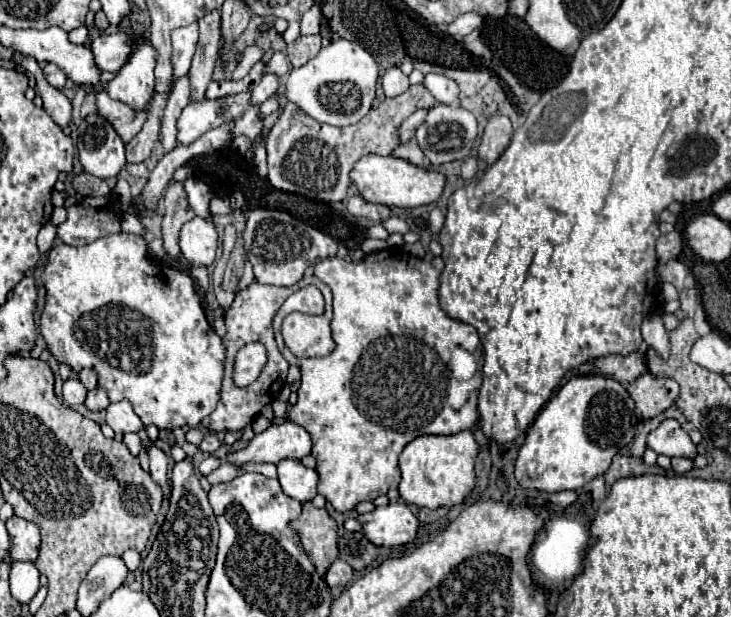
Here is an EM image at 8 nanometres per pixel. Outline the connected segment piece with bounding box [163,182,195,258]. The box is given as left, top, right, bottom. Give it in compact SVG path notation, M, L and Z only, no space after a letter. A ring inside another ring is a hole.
M175 182L165 192L165 218L163 218L163 242L165 250L171 258L179 256L179 230L185 222L189 222L195 212L189 206L187 192L183 182Z

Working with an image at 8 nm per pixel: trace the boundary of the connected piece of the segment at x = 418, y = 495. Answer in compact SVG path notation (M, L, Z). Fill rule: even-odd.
M471 430L449 436L417 436L405 446L399 456L401 466L401 484L399 494L407 504L419 508L439 508L439 506L457 506L461 504L471 490L475 488L475 460L479 454L479 444Z

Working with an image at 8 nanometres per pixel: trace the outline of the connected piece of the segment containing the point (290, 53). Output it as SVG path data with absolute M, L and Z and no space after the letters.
M301 36L301 40L295 40L287 44L287 58L293 68L307 64L315 54L321 50L321 36Z

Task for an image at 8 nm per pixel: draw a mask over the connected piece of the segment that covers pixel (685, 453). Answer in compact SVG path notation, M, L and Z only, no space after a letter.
M665 420L659 424L655 432L649 434L647 446L655 450L657 454L665 454L669 458L683 456L683 458L695 458L697 450L695 444L691 442L689 434L681 430L677 420Z

